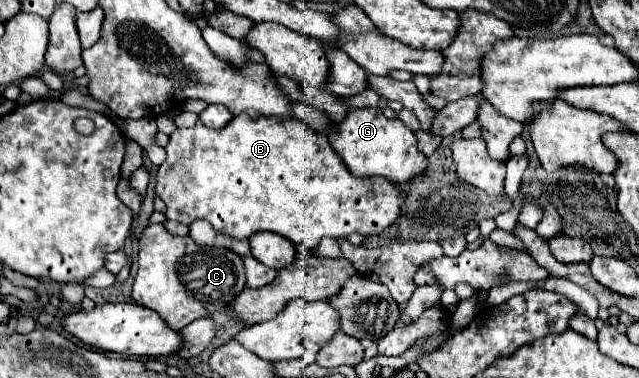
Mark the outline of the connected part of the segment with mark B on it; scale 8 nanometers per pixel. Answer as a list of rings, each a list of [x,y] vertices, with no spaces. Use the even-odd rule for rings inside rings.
[[[237,115],[229,121],[229,125],[225,125],[223,129],[209,129],[205,127],[201,121],[191,127],[191,129],[177,129],[171,139],[169,145],[165,147],[167,151],[167,159],[163,165],[159,165],[157,171],[157,195],[165,201],[167,205],[167,219],[179,221],[179,223],[193,223],[197,219],[207,219],[215,231],[223,233],[223,235],[231,235],[235,239],[249,239],[253,233],[259,231],[273,231],[283,235],[285,239],[291,239],[295,245],[305,243],[305,247],[315,249],[319,245],[319,241],[323,237],[335,237],[335,239],[345,239],[351,233],[361,233],[363,237],[367,235],[377,235],[381,231],[385,231],[389,225],[393,225],[397,221],[397,217],[401,215],[401,205],[403,205],[403,191],[397,183],[389,183],[389,179],[357,179],[355,175],[349,173],[349,169],[345,167],[345,163],[341,163],[341,157],[333,151],[333,147],[329,145],[327,137],[319,131],[313,131],[305,121],[301,121],[299,117],[289,117],[289,119],[277,119],[277,117],[257,117],[257,119],[249,119],[249,115]]]

